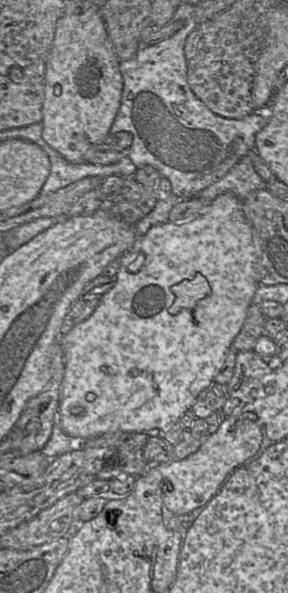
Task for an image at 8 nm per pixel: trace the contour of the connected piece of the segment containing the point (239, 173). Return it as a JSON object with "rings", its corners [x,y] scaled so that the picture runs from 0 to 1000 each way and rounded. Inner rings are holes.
{"rings":[[[851,263],[774,300],[701,320],[681,332],[740,339],[774,325],[802,324],[847,339],[878,322],[924,319],[924,310],[889,290],[875,268]]]}

